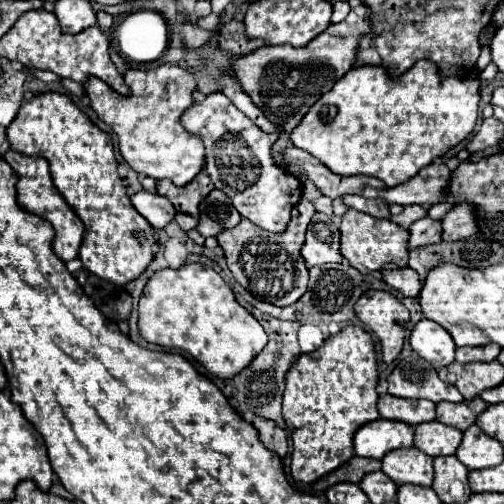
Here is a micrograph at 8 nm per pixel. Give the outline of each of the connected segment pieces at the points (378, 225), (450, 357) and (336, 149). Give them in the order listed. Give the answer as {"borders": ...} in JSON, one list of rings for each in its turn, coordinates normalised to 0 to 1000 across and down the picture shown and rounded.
{"borders":[[[[692,415],[677,438],[677,506],[716,542],[736,542],[760,534],[768,522],[808,526],[812,506],[812,458],[784,446],[772,435],[744,435],[716,419]]],[[[835,633],[812,673],[823,700],[851,716],[863,732],[887,728],[903,716],[903,681],[891,661],[863,637]]],[[[827,121],[796,157],[772,157],[760,133],[716,129],[685,145],[597,236],[577,264],[577,284],[629,312],[645,331],[677,351],[732,347],[784,371],[827,347],[843,327],[879,312],[895,292],[935,268],[946,240],[950,161],[938,153],[875,153],[855,121]]]]}

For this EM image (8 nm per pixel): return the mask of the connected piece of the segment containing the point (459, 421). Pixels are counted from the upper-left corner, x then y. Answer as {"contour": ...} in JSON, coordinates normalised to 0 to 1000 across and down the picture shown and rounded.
{"contour":[[[938,788],[931,796],[915,796],[907,804],[899,800],[867,800],[867,835],[883,843],[899,843],[915,855],[923,855],[931,843],[942,839],[946,823],[966,808],[966,800],[954,788]]]}

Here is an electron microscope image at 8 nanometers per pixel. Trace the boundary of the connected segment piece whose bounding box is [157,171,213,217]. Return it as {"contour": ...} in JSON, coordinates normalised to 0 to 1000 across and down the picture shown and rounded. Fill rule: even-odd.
{"contour":[[[399,339],[379,363],[367,371],[343,367],[335,355],[312,359],[312,383],[327,387],[335,399],[343,399],[351,419],[375,423],[383,431],[395,431],[395,403],[423,379],[423,363],[407,339]]]}

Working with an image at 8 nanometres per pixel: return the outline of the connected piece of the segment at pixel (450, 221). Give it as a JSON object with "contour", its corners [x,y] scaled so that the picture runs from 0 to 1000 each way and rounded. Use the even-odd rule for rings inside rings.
{"contour":[[[903,407],[875,438],[883,478],[927,474],[950,458],[946,415],[938,415],[938,407]]]}

